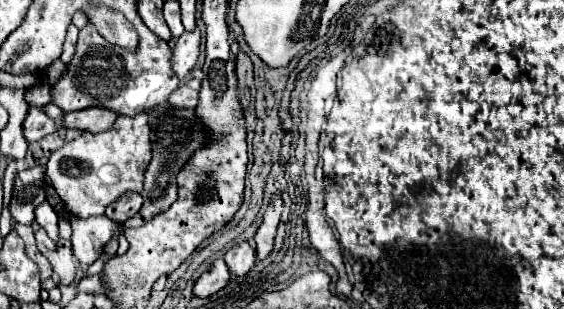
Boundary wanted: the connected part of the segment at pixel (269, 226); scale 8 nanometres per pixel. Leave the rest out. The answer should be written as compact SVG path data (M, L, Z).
M275 197L275 201L267 207L265 211L265 217L263 217L263 223L255 235L255 255L257 259L265 259L269 257L269 253L273 251L273 239L275 239L275 231L277 231L277 225L279 225L279 217L281 217L281 199Z

